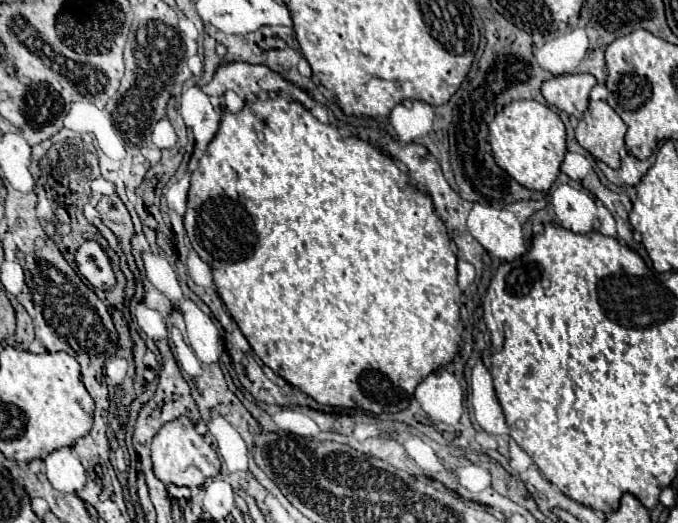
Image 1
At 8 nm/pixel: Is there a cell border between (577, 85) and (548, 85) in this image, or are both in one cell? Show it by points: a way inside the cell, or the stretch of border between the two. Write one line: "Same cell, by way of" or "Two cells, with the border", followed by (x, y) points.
Same cell, by way of (563, 82)

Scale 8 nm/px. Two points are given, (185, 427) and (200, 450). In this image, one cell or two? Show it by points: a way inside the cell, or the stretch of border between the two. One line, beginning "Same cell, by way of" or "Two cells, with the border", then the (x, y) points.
Same cell, by way of (200, 447)

